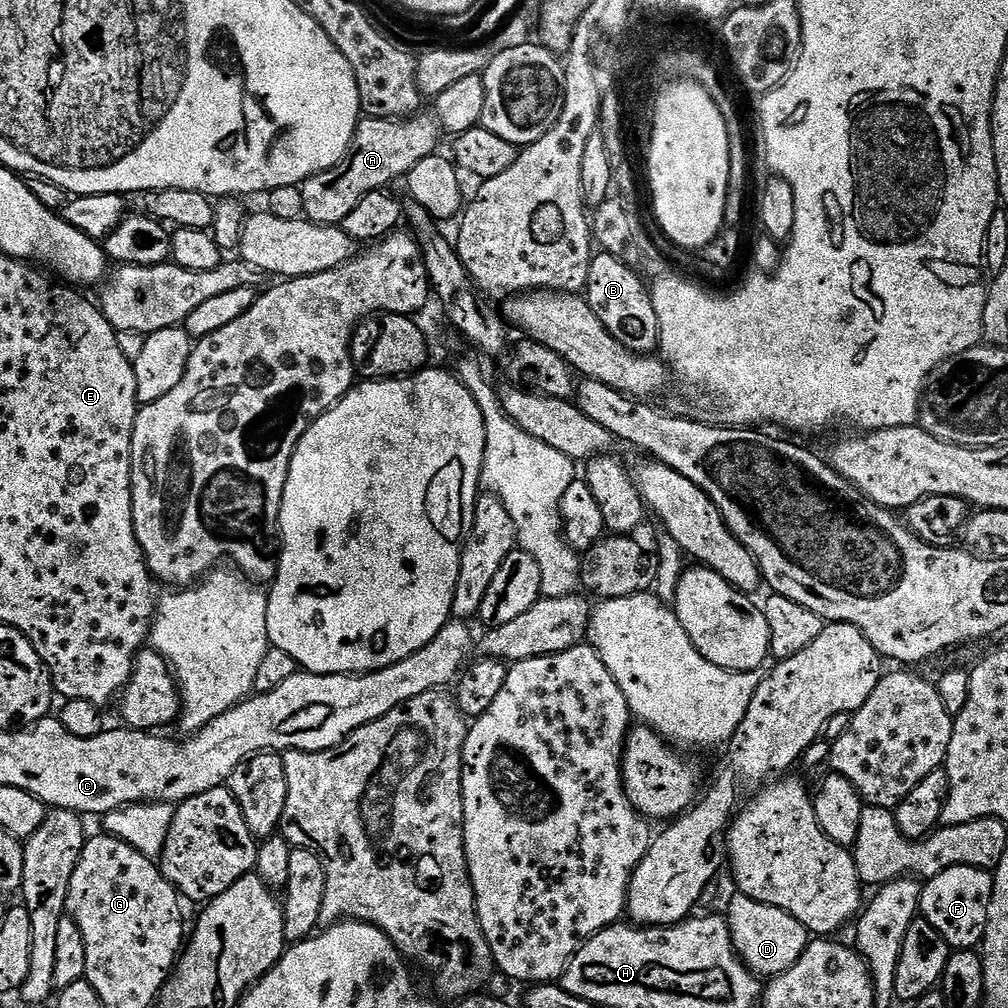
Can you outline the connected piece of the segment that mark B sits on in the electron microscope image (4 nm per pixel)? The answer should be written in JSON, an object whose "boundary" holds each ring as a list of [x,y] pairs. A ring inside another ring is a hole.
{"boundary":[[[600,250],[590,262],[586,299],[590,310],[598,314],[598,322],[622,342],[632,352],[652,354],[660,347],[660,331],[658,330],[658,314],[654,314],[654,302],[649,285],[644,284],[637,269],[631,264],[622,263],[617,256]]]}

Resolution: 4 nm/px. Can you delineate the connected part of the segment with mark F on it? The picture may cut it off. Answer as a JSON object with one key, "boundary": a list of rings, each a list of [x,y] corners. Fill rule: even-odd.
{"boundary":[[[954,866],[950,870],[942,870],[942,874],[923,885],[919,915],[928,920],[938,934],[942,934],[949,949],[976,950],[981,947],[992,897],[992,877],[993,873],[986,868]]]}

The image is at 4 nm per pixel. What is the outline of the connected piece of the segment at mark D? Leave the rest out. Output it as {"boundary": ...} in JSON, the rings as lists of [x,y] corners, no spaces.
{"boundary":[[[739,892],[733,896],[724,917],[728,923],[732,945],[740,959],[758,978],[771,978],[784,973],[808,948],[808,929],[773,904],[760,903]]]}

